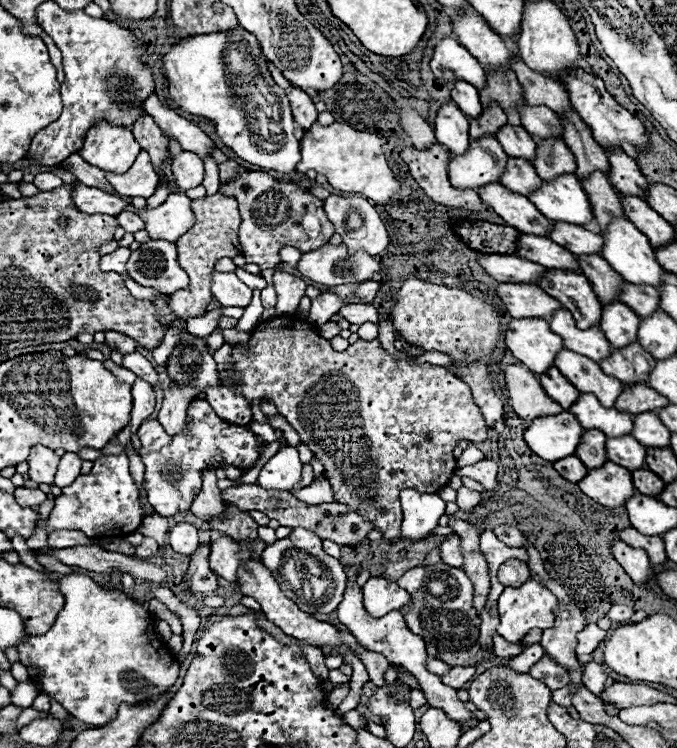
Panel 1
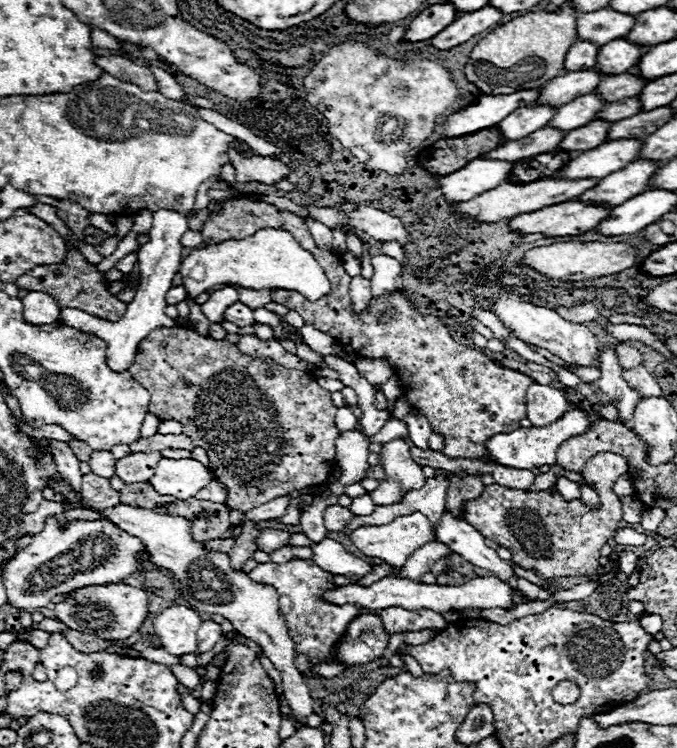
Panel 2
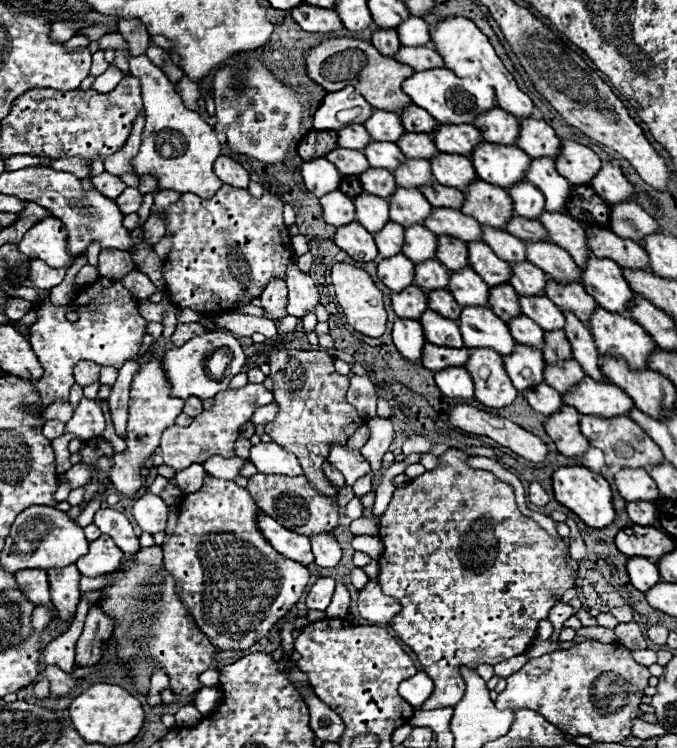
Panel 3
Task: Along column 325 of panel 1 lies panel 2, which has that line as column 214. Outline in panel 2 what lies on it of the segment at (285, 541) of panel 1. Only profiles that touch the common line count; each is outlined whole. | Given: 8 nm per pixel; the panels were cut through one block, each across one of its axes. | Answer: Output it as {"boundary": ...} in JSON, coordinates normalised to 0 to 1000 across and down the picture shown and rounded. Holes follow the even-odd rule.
{"boundary":[[[186,674],[148,682],[148,687],[162,698],[168,698],[171,703],[177,703],[180,709],[186,709],[189,714],[210,719],[216,733],[225,738],[222,751],[230,757],[239,757],[242,762],[251,762],[263,775],[266,789],[284,791],[284,794],[269,794],[278,810],[287,810],[287,816],[292,818],[325,821],[337,826],[357,850],[372,853],[387,864],[396,882],[417,901],[419,930],[434,957],[452,968],[452,957],[461,955],[461,930],[449,914],[446,901],[434,888],[434,877],[437,877],[434,861],[425,853],[425,837],[414,821],[411,791],[405,789],[405,783],[381,781],[363,765],[343,762],[337,741],[310,741],[304,730],[298,730],[298,725],[284,719],[281,698],[269,690],[230,687],[219,679],[198,679]]]}

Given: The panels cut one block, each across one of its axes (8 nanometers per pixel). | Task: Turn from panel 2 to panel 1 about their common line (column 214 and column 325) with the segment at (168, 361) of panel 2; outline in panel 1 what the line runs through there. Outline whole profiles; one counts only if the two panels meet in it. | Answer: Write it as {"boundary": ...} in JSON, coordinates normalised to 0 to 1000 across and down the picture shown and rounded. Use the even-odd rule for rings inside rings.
{"boundary":[[[417,422],[384,430],[366,457],[366,471],[346,465],[343,479],[349,481],[346,500],[357,508],[357,516],[349,516],[349,521],[355,521],[366,537],[399,535],[408,543],[443,580],[443,591],[479,620],[479,639],[493,655],[493,671],[517,676],[549,698],[552,706],[564,711],[567,722],[591,719],[594,693],[588,663],[597,652],[641,658],[638,650],[644,647],[647,658],[671,636],[674,612],[668,604],[677,588],[703,592],[721,586],[712,551],[697,537],[694,519],[679,505],[653,489],[612,487],[606,479],[588,481],[561,463],[558,452],[547,457],[529,455],[508,471],[496,471],[449,425]]]}

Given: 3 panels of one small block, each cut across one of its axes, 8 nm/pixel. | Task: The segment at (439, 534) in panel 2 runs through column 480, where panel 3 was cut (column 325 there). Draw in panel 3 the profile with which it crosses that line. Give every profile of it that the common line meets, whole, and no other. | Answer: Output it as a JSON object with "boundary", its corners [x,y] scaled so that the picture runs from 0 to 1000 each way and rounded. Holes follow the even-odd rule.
{"boundary":[[[467,714],[461,722],[461,738],[467,743],[467,754],[473,759],[493,759],[502,751],[505,735],[490,714]]]}

